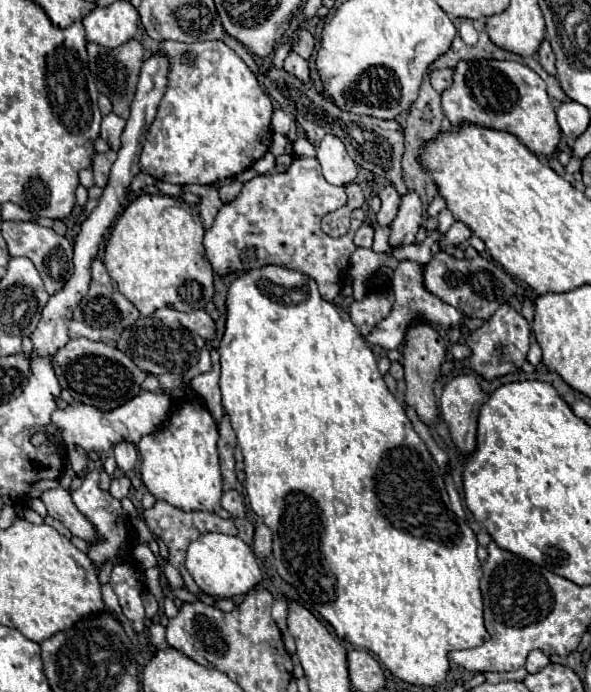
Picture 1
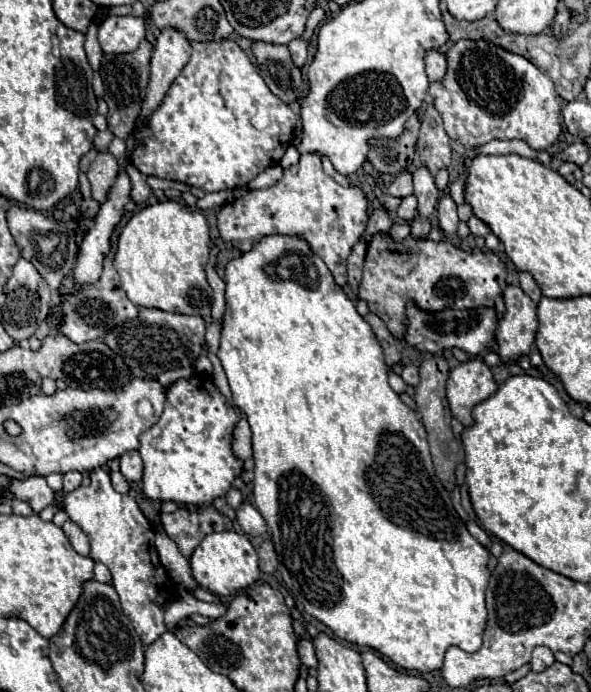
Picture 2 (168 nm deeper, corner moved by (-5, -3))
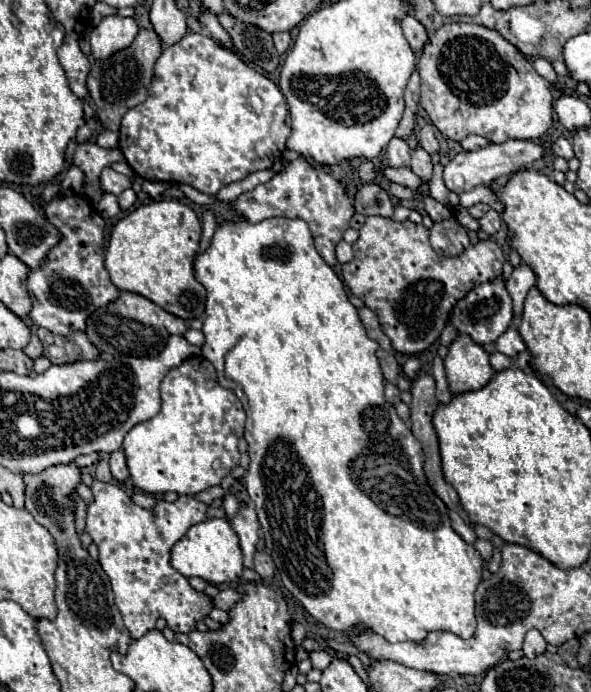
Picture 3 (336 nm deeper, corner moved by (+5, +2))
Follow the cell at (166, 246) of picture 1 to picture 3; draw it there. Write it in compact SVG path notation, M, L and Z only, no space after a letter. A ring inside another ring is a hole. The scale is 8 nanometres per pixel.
M158 200L126 214L112 230L106 250L106 270L116 288L136 292L166 312L190 322L204 314L206 290L194 278L192 260L198 252L202 226L192 208L178 200Z

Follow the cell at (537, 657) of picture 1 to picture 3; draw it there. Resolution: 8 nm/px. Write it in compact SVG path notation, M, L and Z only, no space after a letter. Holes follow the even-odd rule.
M530 630L526 634L526 638L524 638L522 650L524 650L526 658L534 658L534 656L538 656L538 654L542 654L546 650L546 640L542 638L542 634L538 630Z

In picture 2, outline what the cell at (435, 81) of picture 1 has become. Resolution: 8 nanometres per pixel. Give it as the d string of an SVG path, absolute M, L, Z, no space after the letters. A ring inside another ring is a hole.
M430 51L426 53L426 75L428 79L434 83L434 81L442 81L442 77L446 75L446 57L440 55L438 51Z

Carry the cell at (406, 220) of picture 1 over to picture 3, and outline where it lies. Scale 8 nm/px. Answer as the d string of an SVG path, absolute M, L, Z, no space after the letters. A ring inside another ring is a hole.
M416 148L416 150L412 152L410 168L412 168L424 182L430 180L430 176L432 176L432 160L430 160L430 154L424 152L424 148Z

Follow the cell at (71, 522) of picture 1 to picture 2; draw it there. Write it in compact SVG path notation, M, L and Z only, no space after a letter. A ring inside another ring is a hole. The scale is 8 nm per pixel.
M28 477L26 481L12 479L10 491L14 493L16 499L22 499L22 501L30 503L36 513L40 513L48 505L54 505L58 511L64 509L64 503L58 503L56 501L56 491L52 491L46 485L46 479L44 477Z

